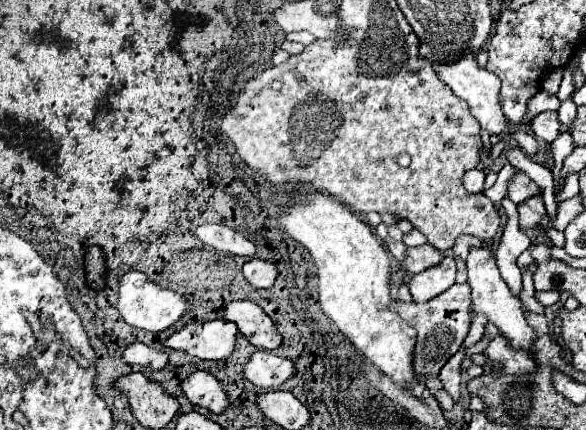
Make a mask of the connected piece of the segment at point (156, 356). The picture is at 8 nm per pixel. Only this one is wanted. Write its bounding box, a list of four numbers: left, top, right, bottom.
[122,343,168,371]

